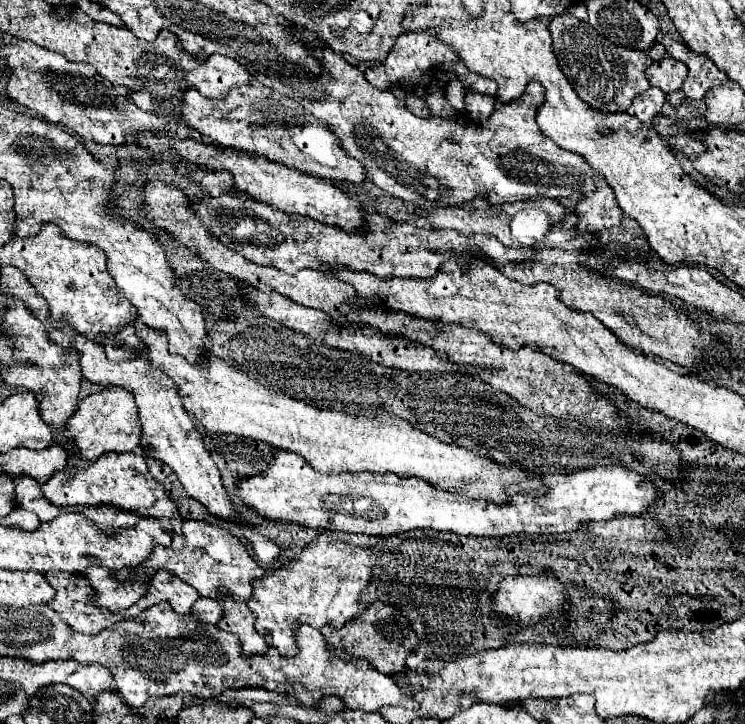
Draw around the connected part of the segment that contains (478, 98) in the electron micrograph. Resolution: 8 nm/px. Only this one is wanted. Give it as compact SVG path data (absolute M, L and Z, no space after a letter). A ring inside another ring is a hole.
M471 92L465 98L467 104L467 114L475 124L483 124L489 120L489 116L495 110L495 98L489 94L479 94L479 92Z

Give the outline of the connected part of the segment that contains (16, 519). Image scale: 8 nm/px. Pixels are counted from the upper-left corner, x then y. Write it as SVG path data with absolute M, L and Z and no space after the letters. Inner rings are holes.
M21 508L13 510L13 526L21 528L21 530L33 530L39 526L39 518L33 512L25 512Z

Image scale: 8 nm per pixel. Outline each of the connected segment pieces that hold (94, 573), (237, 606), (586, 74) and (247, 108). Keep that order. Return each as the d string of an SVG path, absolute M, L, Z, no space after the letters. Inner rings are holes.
M91 566L83 574L97 590L97 604L113 612L119 612L135 604L147 592L149 580L151 580L151 576L145 576L139 572L133 580L127 580L125 584L117 584L117 580L111 576L111 570L99 568L99 566Z
M225 598L223 604L225 604L225 612L217 626L225 632L235 634L241 640L245 656L265 652L267 642L257 634L257 630L253 626L255 616L249 612L249 608L245 608L245 602L235 602L231 598Z
M569 14L555 16L549 30L553 36L553 52L563 74L573 84L577 96L589 106L601 112L625 112L633 98L649 88L645 78L645 70L653 62L649 52L621 48L611 40L605 40L605 36L601 36L589 22L581 22Z
M253 82L245 88L233 88L233 92L229 92L229 96L221 100L205 98L195 88L189 88L181 96L181 102L183 120L201 134L211 136L223 148L261 154L305 174L329 180L345 180L353 184L361 184L365 180L363 164L345 156L345 152L339 148L337 136L325 122L319 122L315 116L305 112L305 108L299 108L297 102L281 96L261 82ZM249 124L263 124L263 128L253 132Z

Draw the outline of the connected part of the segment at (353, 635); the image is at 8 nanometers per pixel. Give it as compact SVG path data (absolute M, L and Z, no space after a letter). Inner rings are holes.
M377 600L371 606L367 606L357 618L353 618L343 628L337 630L337 628L327 626L327 628L321 628L321 634L325 636L325 640L329 640L329 644L333 644L335 650L343 652L345 656L363 658L383 674L399 674L399 672L403 672L405 666L407 666L409 654L419 644L419 636L409 626L405 614L401 610L397 610L393 604L383 602L383 600Z

